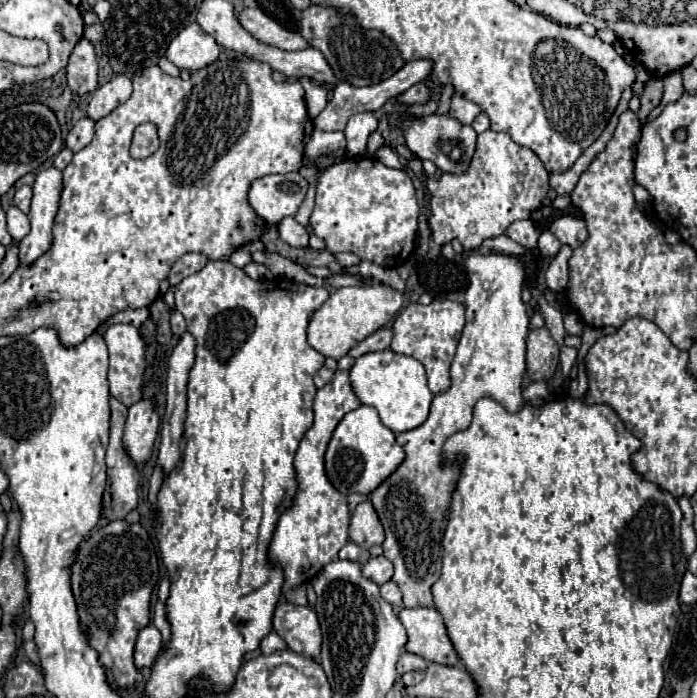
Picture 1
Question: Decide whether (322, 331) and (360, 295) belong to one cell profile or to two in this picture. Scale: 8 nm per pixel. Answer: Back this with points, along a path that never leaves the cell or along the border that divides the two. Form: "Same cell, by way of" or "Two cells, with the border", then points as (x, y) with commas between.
Same cell, by way of (349, 331)

